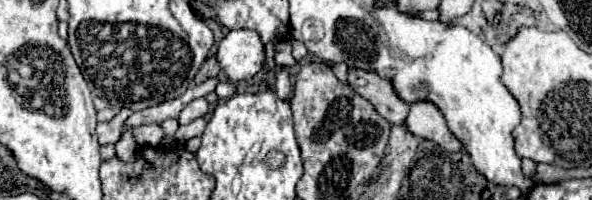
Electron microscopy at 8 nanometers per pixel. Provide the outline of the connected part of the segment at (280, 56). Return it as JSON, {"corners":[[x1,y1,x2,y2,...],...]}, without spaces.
{"corners":[[279,42,275,48,275,62,283,66,295,66,295,58,291,56,291,42]]}

